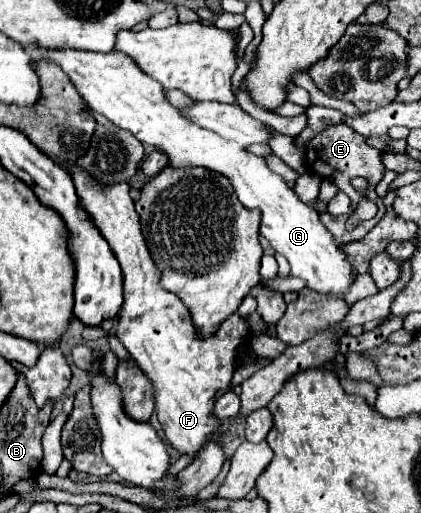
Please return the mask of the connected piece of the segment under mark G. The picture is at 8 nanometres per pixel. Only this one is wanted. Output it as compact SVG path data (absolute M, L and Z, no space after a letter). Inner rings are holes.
M37 47L31 51L31 59L39 59L41 55L45 55L45 59L53 59L69 75L75 89L93 111L105 115L117 127L131 131L145 147L163 151L171 167L205 167L225 175L243 207L257 207L261 211L261 235L275 251L289 259L291 275L303 279L309 289L321 295L343 299L343 291L355 279L347 255L339 249L339 243L329 235L329 231L325 231L325 225L319 221L319 213L311 205L305 205L283 177L267 167L263 157L253 155L245 147L183 117L181 111L169 103L163 85L149 75L143 75L133 59L119 51L37 51Z

